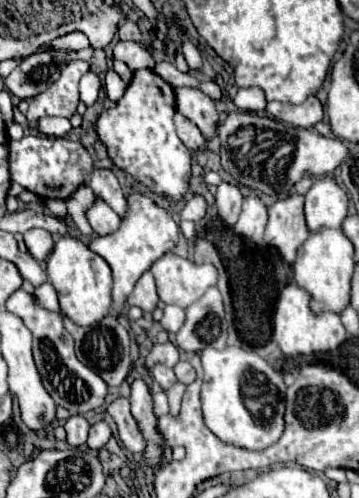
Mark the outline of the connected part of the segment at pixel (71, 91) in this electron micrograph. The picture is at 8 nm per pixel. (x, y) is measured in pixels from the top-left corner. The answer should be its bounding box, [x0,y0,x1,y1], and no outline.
[26,60,90,124]

